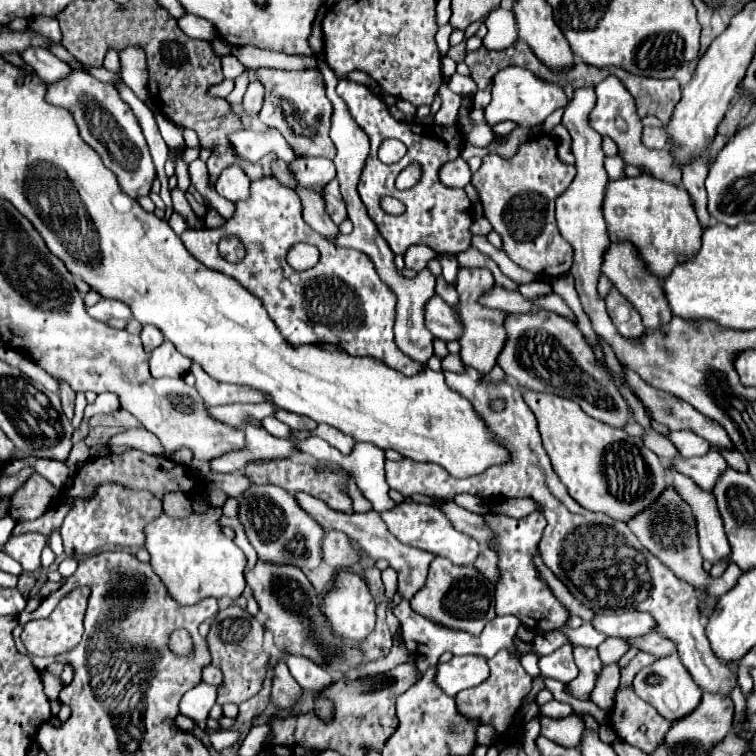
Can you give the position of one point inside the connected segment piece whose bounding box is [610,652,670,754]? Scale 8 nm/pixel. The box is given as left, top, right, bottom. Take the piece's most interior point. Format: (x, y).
(629, 712)

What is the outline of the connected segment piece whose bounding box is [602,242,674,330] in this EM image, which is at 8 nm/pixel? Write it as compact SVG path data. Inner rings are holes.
M616 242L610 244L608 252L604 254L604 266L602 272L610 278L610 282L618 288L618 292L630 300L634 304L634 308L640 312L642 322L648 330L658 330L662 326L666 326L672 320L672 310L668 306L668 300L664 296L664 288L662 282L656 280L656 276L652 276L650 272L646 272L644 262L640 260L640 254L636 252L634 246L630 246L628 242Z

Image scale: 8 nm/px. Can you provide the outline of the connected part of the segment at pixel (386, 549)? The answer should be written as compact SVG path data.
M302 492L296 494L296 500L300 500L300 506L302 506L312 518L316 518L316 522L318 522L324 530L328 530L328 528L340 530L340 532L344 532L348 538L356 540L372 558L384 558L384 560L388 560L390 566L398 572L398 592L402 594L402 598L410 600L412 594L424 586L424 580L426 580L426 574L428 574L428 564L434 560L434 556L432 556L430 552L424 552L424 550L418 550L418 548L400 544L400 542L384 528L384 522L380 520L380 514L378 514L378 512L364 512L364 514L344 514L344 512L336 512L336 510L332 510L328 504L324 504L322 500L318 500L318 498L314 498L314 496L308 496L308 494L302 494Z

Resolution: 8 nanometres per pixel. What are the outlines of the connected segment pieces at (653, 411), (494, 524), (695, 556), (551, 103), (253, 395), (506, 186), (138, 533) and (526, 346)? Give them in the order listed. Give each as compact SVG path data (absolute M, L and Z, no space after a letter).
M624 368L624 374L626 374L626 382L628 382L628 386L630 386L632 392L642 400L642 404L644 404L646 410L650 412L650 418L652 418L652 420L656 420L656 422L668 426L670 430L692 430L694 434L702 436L704 440L710 442L710 446L714 446L714 448L718 448L718 450L734 450L732 440L728 438L726 430L724 430L720 424L716 424L716 422L710 420L708 416L700 414L696 408L692 408L688 402L680 400L678 396L672 396L670 392L664 392L664 390L652 388L652 386L646 384L646 382L644 382L644 380L634 372L634 370Z
M532 512L522 520L514 520L508 516L490 514L486 516L486 520L492 532L496 532L496 542L498 542L496 552L500 556L500 572L502 572L502 580L500 584L496 584L496 614L516 616L534 634L546 634L560 628L568 620L568 612L552 596L550 588L540 580L532 564L532 556L538 548L538 542L546 526L544 516L540 512Z
M672 486L668 488L668 492L664 492L664 496L660 500L656 500L656 504L652 504L652 508L648 508L648 512L642 512L640 516L632 518L628 522L628 528L638 536L638 540L644 544L644 548L648 548L656 558L664 560L664 564L668 564L672 568L672 572L676 572L676 576L680 576L680 580L688 580L688 584L692 584L696 590L704 590L708 596L720 598L732 586L736 586L736 582L740 578L740 568L736 564L730 564L728 574L722 574L720 578L712 578L702 568L702 558L698 552L696 520L692 516L692 510L688 508L688 504L684 504L684 500L680 500L680 496L676 496Z
M512 66L512 68L504 68L494 76L494 86L492 86L492 100L490 104L484 108L486 120L492 122L504 122L504 120L512 120L518 126L524 128L534 128L538 124L542 124L556 108L564 108L568 104L568 98L564 94L562 88L554 86L554 84L544 84L542 80L536 80L536 76L532 76L532 72L528 72L526 68L520 66Z
M198 364L192 366L192 374L196 378L198 394L204 400L206 406L218 406L218 404L232 404L232 402L266 402L268 396L262 392L254 392L252 388L240 388L234 384L226 384L212 380Z
M542 134L520 146L518 154L504 160L496 154L484 156L480 170L472 176L472 184L480 192L484 216L502 238L502 250L520 268L538 276L556 278L572 266L572 246L562 238L556 218L554 200L570 186L576 168L558 160L556 138Z
M100 484L90 498L74 498L72 508L60 528L64 553L72 557L84 557L112 551L113 547L142 548L144 532L142 526L154 520L162 512L162 500L148 490L134 492L122 484Z
M540 310L528 314L506 314L506 344L498 356L498 366L514 378L522 390L548 392L574 400L588 416L622 428L630 422L630 412L616 390L608 370L596 360L582 332L566 318Z

